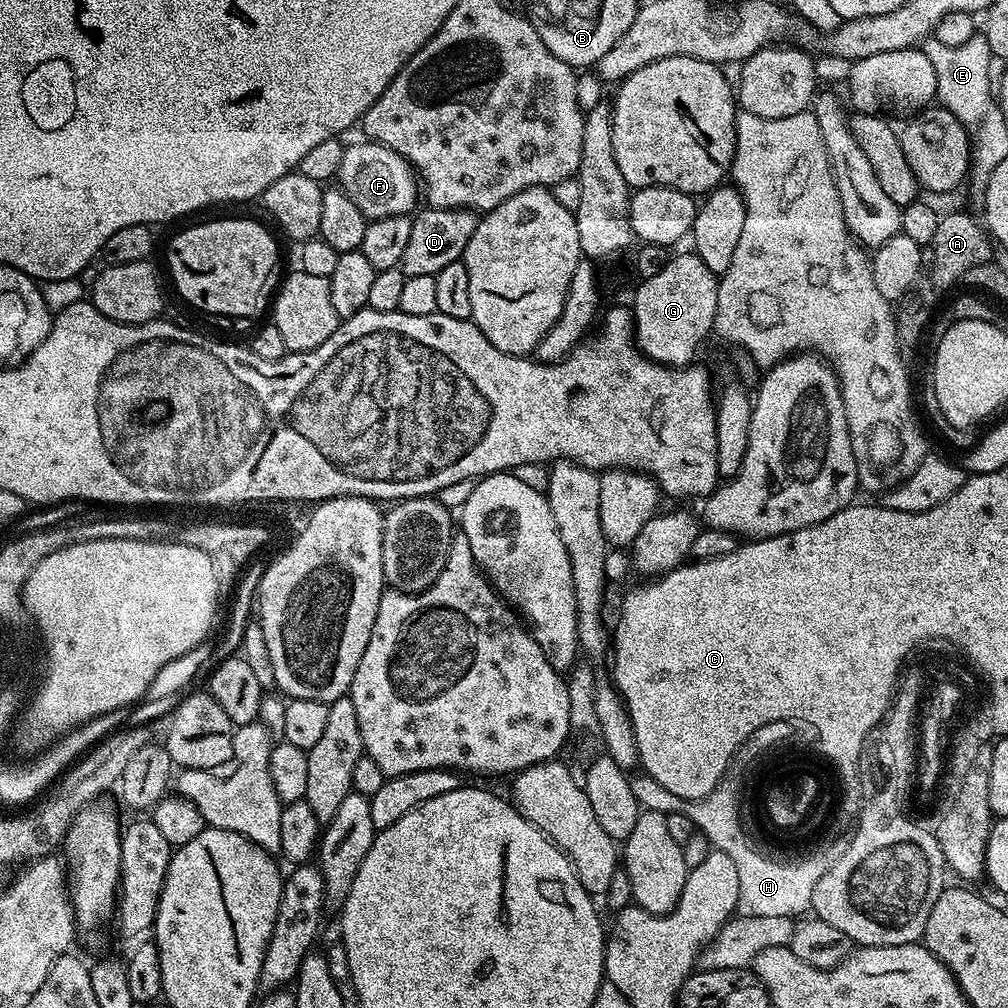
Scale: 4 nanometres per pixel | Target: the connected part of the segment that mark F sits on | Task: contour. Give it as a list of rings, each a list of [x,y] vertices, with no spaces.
[[[367,138],[361,144],[348,144],[342,154],[338,187],[362,210],[365,220],[407,216],[417,211],[418,173],[402,154]]]

